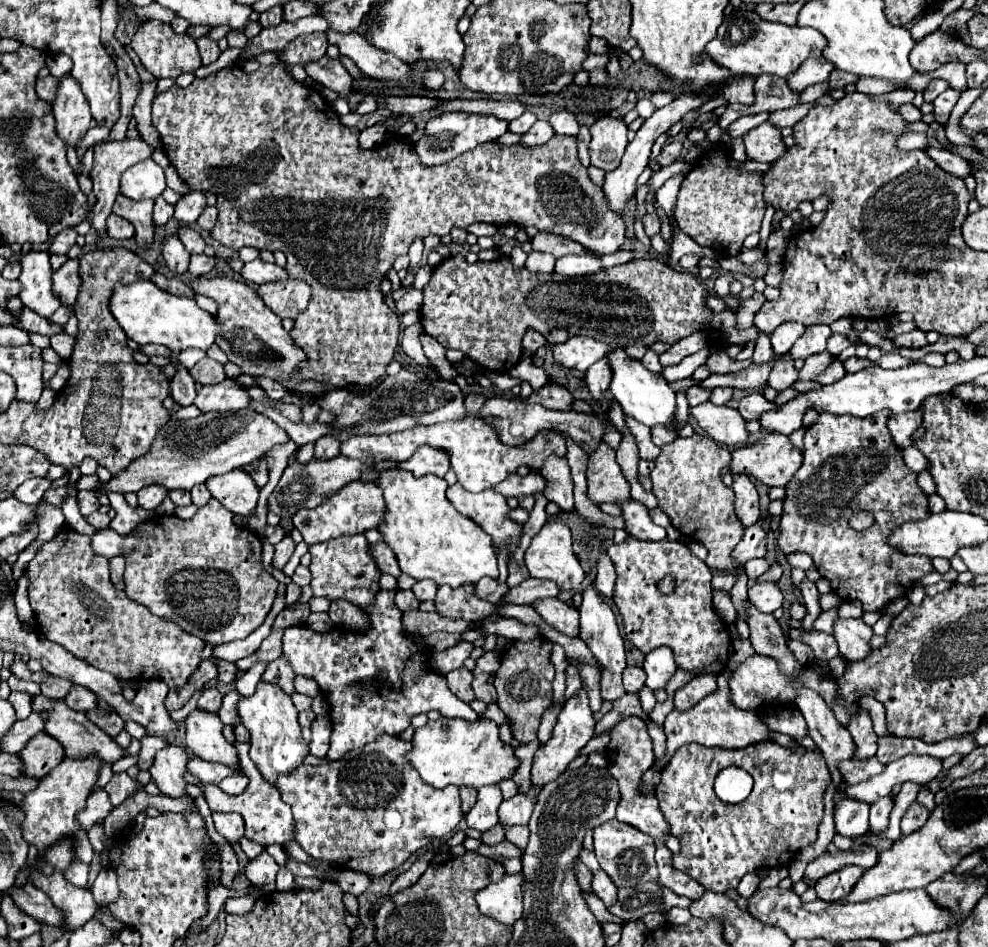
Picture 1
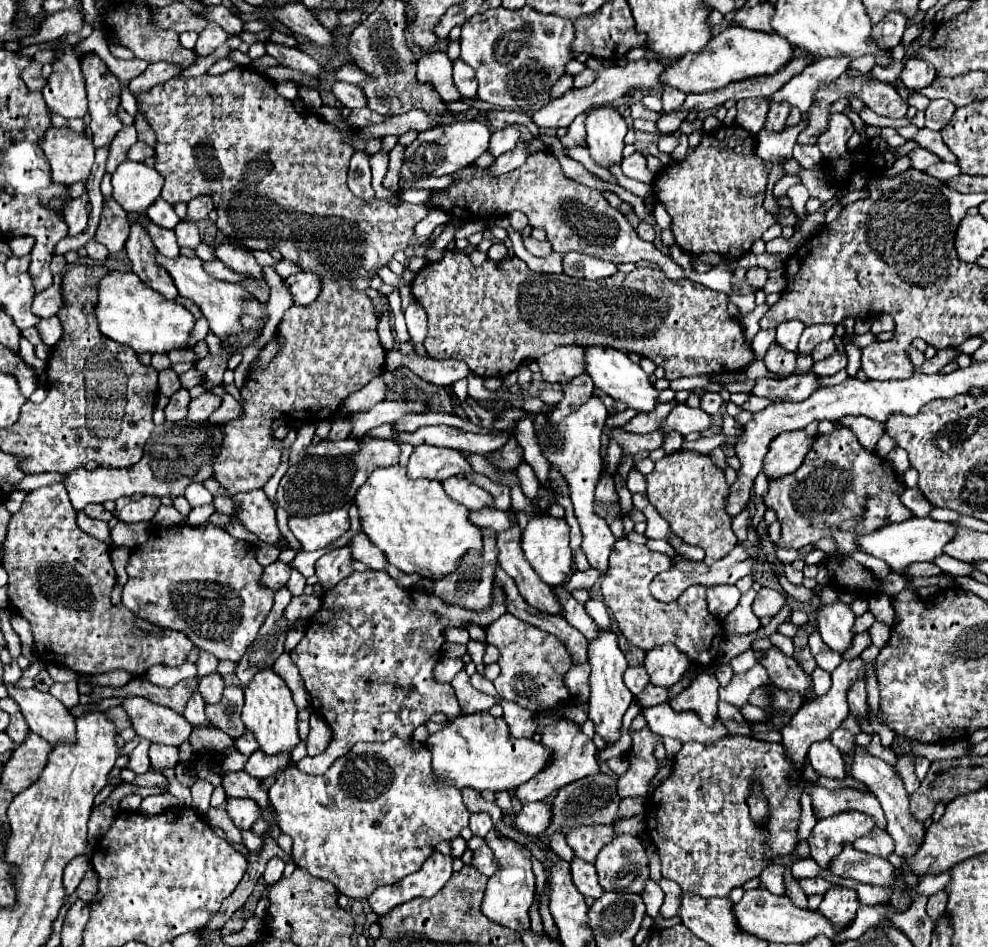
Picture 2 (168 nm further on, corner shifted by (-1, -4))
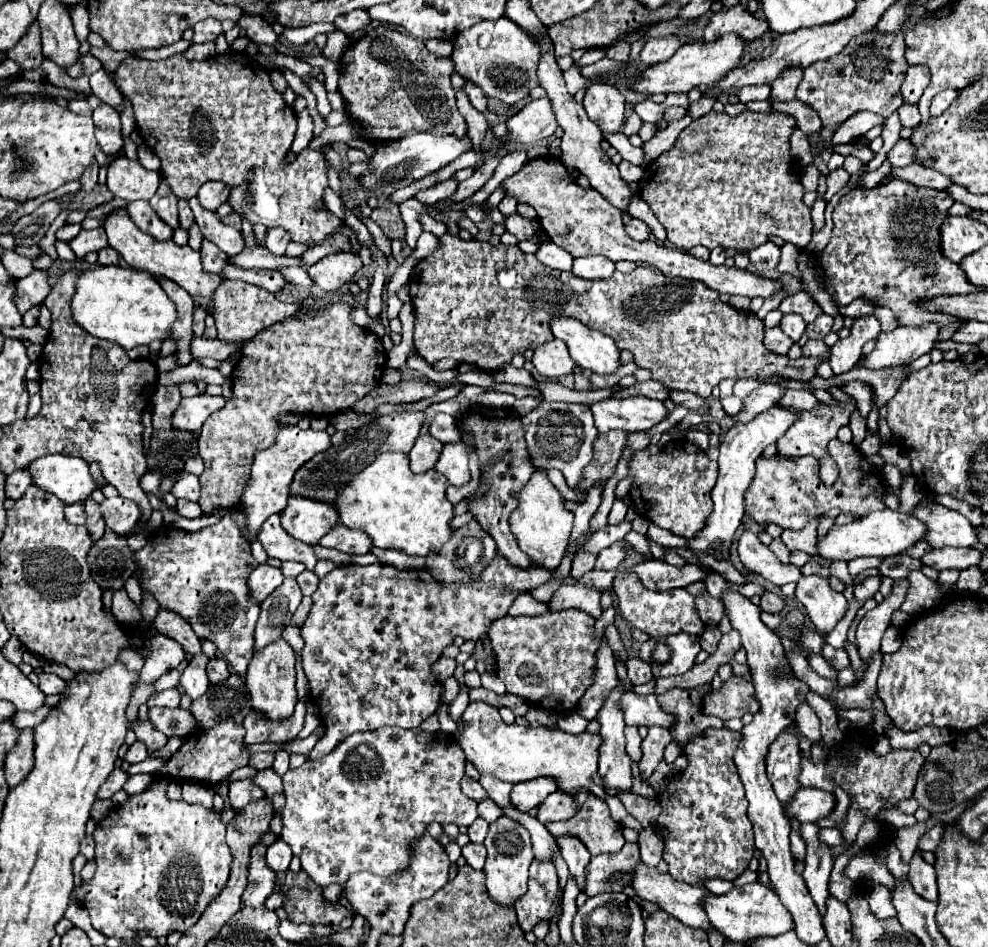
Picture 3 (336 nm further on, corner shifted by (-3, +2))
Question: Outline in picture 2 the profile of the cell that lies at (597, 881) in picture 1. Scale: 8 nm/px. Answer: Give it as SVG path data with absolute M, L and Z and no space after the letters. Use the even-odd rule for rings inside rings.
M574 856L570 862L570 872L574 874L574 886L582 896L600 898L604 894L604 890L598 886L598 874L592 864L582 862L582 858Z

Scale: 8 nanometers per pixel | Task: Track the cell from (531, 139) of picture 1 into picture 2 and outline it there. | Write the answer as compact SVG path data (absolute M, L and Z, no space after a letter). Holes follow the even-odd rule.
M520 140L520 142L516 144L514 150L510 150L510 152L506 152L506 154L498 156L498 158L488 166L488 172L494 174L494 176L500 176L500 174L512 172L512 170L520 168L520 166L526 162L526 158L528 158L526 146L524 146L524 142Z

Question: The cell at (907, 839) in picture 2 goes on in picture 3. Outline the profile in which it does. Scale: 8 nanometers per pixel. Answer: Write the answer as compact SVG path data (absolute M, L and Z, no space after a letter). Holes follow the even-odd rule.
M920 848L914 850L914 856L910 860L908 880L912 882L912 888L916 888L916 892L922 898L926 898L926 900L936 900L938 898L938 884L936 884L934 866L930 866L922 858L922 850Z

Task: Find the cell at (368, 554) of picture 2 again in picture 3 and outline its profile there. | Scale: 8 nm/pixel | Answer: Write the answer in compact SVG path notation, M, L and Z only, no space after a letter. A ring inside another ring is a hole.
M336 524L318 544L348 554L368 554L372 550L372 540L364 532L346 528L344 524Z

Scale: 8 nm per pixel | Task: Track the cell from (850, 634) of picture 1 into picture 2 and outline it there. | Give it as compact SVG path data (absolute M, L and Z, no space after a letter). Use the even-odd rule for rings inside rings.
M844 602L820 606L816 612L816 626L818 626L822 640L840 654L846 652L846 648L850 646L854 638L852 634L854 620L856 620L854 612Z

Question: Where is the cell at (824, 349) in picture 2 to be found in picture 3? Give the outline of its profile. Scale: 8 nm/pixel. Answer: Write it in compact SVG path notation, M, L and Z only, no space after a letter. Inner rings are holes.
M808 340L802 348L804 356L824 356L828 352L828 346L824 344L824 340Z

